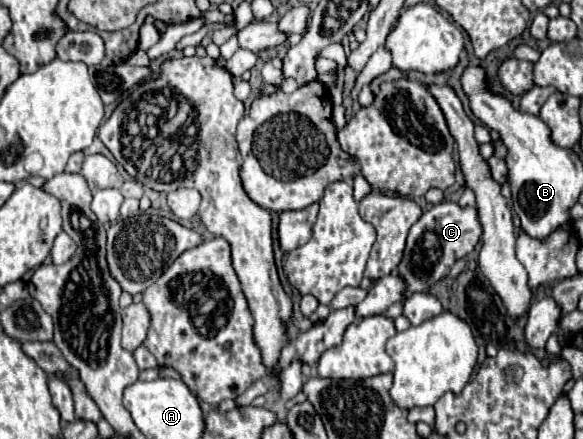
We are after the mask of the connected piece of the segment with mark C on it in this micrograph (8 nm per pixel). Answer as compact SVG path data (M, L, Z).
M442 201L432 205L418 223L412 225L406 241L404 259L400 263L400 275L404 277L408 293L426 293L436 281L448 275L448 269L462 257L466 257L478 245L482 237L482 225L476 207L460 207L458 203Z

